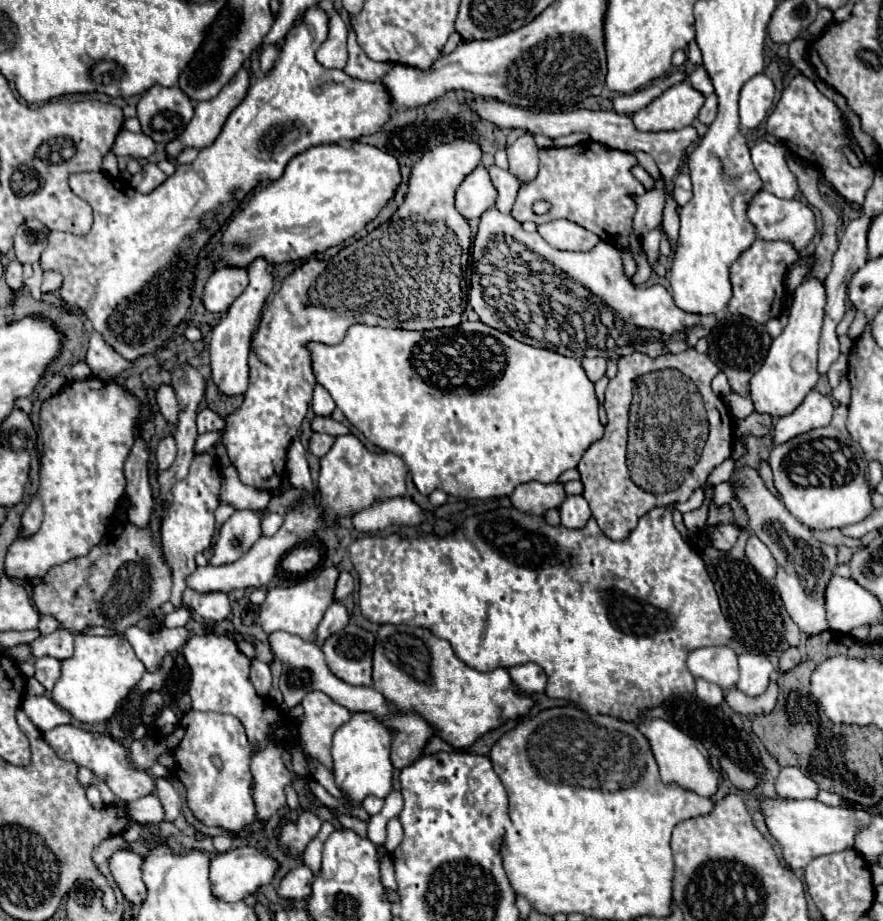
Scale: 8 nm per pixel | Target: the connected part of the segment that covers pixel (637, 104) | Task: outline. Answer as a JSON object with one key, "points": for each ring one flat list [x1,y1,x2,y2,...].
{"points":[[675,72,675,74,671,74,669,78,661,80,657,86,651,86,651,88,639,90,639,92,635,92,635,94,617,96,617,98,613,100,615,110,619,110,621,114,633,114,633,112,645,108,645,106,647,106,653,98,657,98,665,88,669,88,669,86,673,86,675,82,681,82,681,80,683,80,683,74,681,74,681,72]]}

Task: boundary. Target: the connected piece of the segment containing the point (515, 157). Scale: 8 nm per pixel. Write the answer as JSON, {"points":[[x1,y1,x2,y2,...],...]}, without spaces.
{"points":[[525,132,521,138,517,138,509,148,509,170,519,178,519,182,527,182,535,178,537,166,539,166,539,148,535,144,533,132]]}

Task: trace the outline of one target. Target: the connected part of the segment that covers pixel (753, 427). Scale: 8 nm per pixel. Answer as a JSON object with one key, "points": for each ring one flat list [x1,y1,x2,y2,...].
{"points":[[753,412,747,418,736,420,736,422,735,434,737,436,767,436,773,430,773,418,769,414]]}

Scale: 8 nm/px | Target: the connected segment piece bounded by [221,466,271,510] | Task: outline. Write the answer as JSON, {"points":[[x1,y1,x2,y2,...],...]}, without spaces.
{"points":[[233,466,223,468,223,486,221,486,221,502,233,504,235,508,251,508,251,510,265,510,271,494,265,490,257,490,253,486,247,486,239,480,237,470]]}

